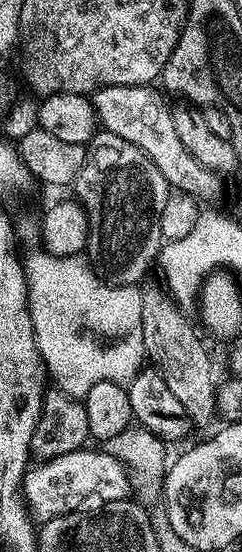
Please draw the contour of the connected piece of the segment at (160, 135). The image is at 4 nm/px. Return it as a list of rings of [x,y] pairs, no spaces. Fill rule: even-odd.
[[[109,85],[97,90],[92,97],[94,110],[98,113],[99,126],[112,135],[120,135],[120,139],[128,139],[156,167],[160,167],[160,175],[164,175],[167,186],[189,197],[218,197],[222,193],[223,178],[213,169],[200,163],[180,143],[176,136],[176,127],[172,124],[170,105],[150,85]],[[222,180],[222,181],[221,181]]]

